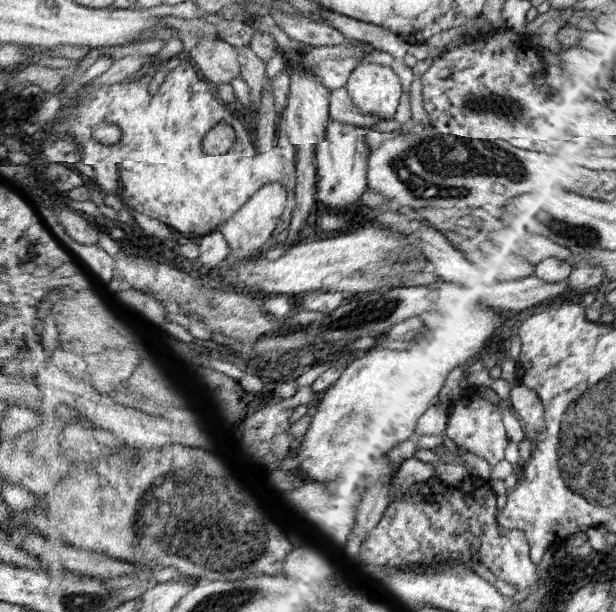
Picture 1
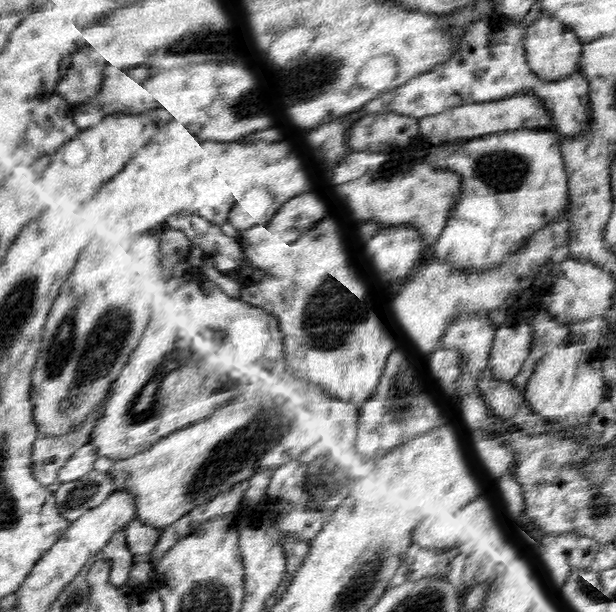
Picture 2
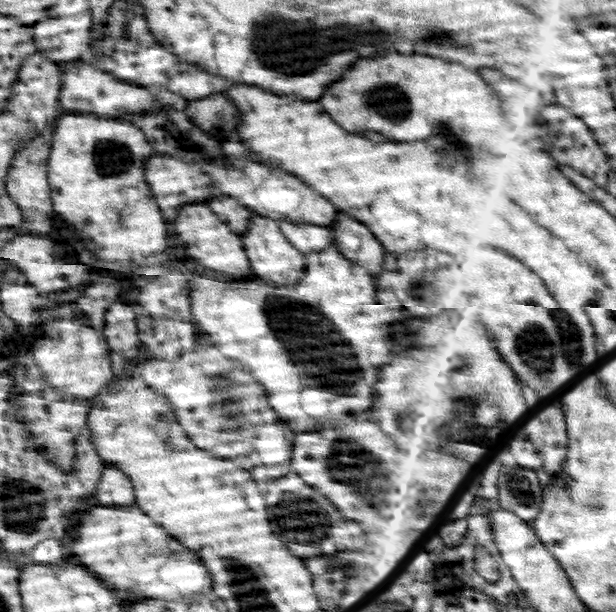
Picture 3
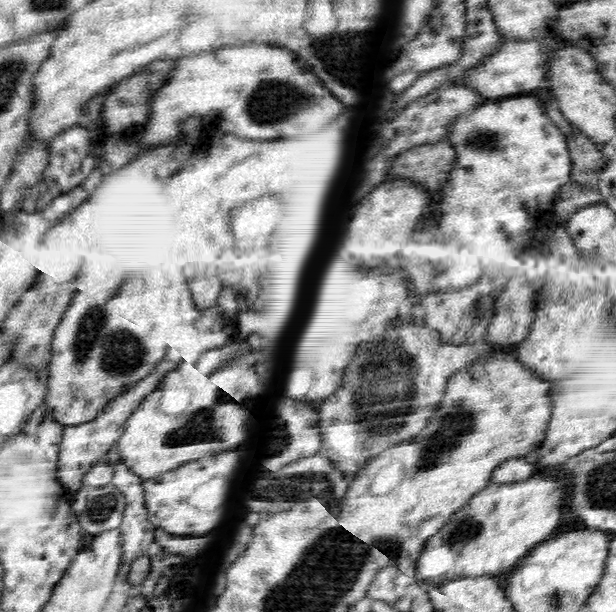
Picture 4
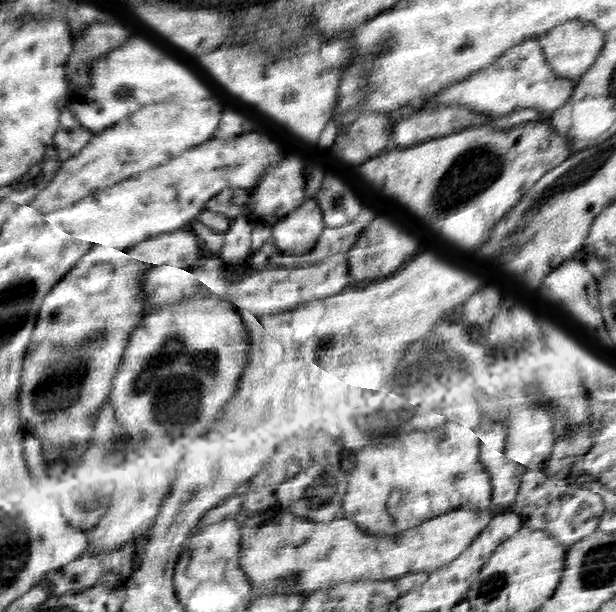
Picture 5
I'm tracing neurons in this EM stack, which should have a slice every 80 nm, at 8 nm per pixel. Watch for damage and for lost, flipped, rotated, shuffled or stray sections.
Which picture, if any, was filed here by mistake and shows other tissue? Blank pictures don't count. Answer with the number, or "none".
1

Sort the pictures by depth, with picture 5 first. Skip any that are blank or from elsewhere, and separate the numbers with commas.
5, 2, 3, 4

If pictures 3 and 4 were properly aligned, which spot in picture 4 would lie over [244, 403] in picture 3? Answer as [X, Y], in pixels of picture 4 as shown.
[367, 387]

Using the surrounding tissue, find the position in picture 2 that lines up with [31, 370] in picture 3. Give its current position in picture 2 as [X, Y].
[605, 391]

